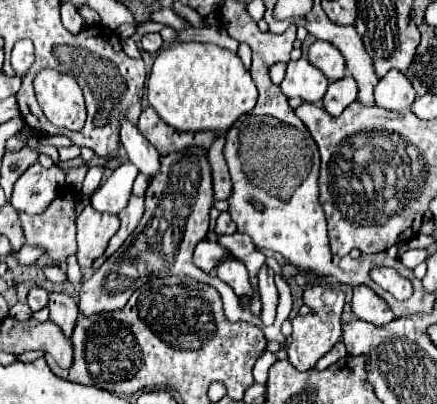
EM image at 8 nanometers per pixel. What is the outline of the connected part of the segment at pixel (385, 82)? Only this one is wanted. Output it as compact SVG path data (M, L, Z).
M391 69L375 87L375 105L383 109L403 111L415 101L415 91L411 81L397 69Z

